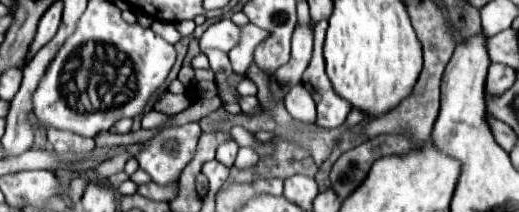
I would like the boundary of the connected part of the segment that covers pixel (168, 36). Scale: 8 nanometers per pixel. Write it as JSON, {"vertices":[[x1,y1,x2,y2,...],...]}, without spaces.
{"vertices":[[154,20,152,22,152,26,150,26,158,36,162,36,164,40,168,40,170,44,176,44,182,36,180,36,180,32,174,28,174,24,170,24,170,22,160,22,160,20]]}

